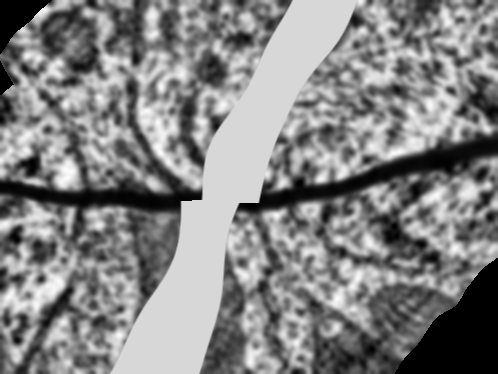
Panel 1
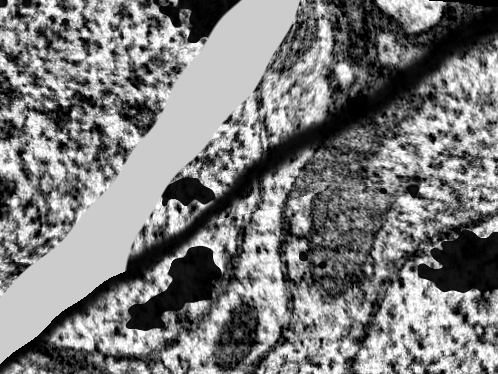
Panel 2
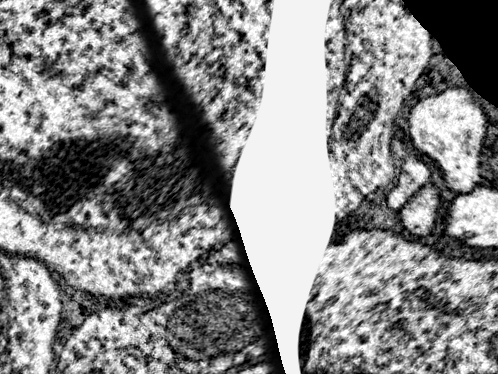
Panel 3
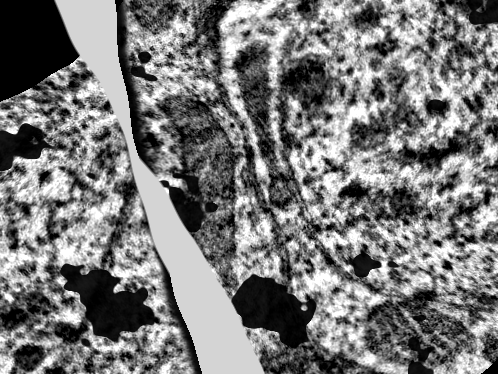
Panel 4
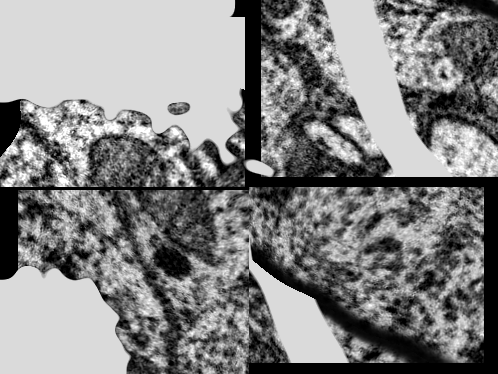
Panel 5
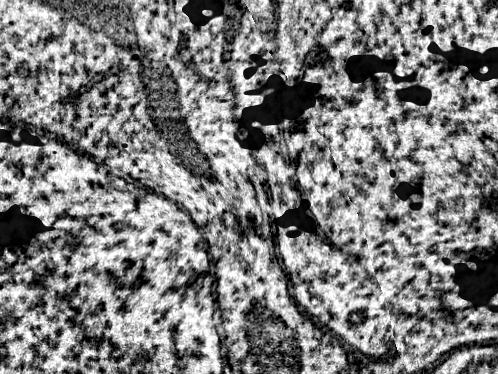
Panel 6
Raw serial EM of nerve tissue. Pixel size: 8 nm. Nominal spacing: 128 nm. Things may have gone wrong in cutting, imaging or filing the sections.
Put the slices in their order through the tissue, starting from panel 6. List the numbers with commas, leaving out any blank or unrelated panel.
6, 1, 2, 4, 5, 3

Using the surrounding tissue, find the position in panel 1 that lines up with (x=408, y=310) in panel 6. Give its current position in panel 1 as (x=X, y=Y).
(x=223, y=0)

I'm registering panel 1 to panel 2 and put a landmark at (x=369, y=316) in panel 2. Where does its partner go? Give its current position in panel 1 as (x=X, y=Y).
(x=80, y=166)

